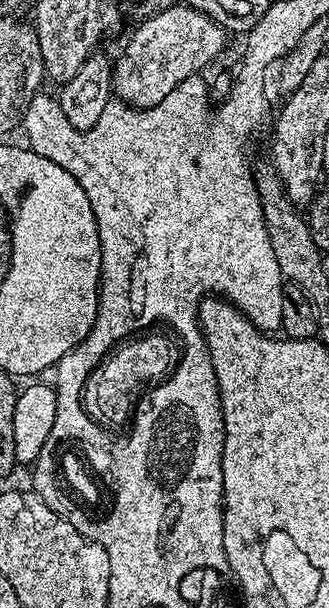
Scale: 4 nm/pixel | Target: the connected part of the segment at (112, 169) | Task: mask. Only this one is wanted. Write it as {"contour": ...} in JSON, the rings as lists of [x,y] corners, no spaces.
{"contour":[[[191,75],[186,81],[182,81],[158,105],[137,109],[122,102],[118,107],[112,107],[112,115],[102,113],[101,119],[93,128],[88,131],[80,131],[70,125],[66,119],[66,113],[56,115],[56,106],[60,104],[59,98],[36,93],[31,96],[32,104],[28,107],[28,112],[22,115],[22,125],[24,121],[24,131],[28,134],[27,146],[39,155],[44,155],[54,165],[62,165],[66,173],[70,173],[82,185],[90,205],[94,209],[94,217],[98,225],[100,234],[100,308],[96,311],[96,324],[92,327],[96,331],[108,331],[108,319],[116,315],[124,327],[136,327],[136,323],[148,323],[148,319],[157,319],[156,299],[192,299],[196,291],[202,291],[206,297],[223,297],[229,303],[235,303],[241,311],[251,312],[251,307],[256,307],[259,303],[283,304],[286,295],[280,292],[282,276],[280,273],[278,260],[271,247],[270,233],[264,223],[263,202],[259,199],[259,189],[256,187],[256,178],[252,163],[248,160],[248,150],[252,147],[252,141],[259,137],[264,131],[264,126],[269,126],[268,109],[270,109],[270,99],[227,99],[217,111],[208,112],[208,99],[204,96],[204,83],[200,75]]]}

